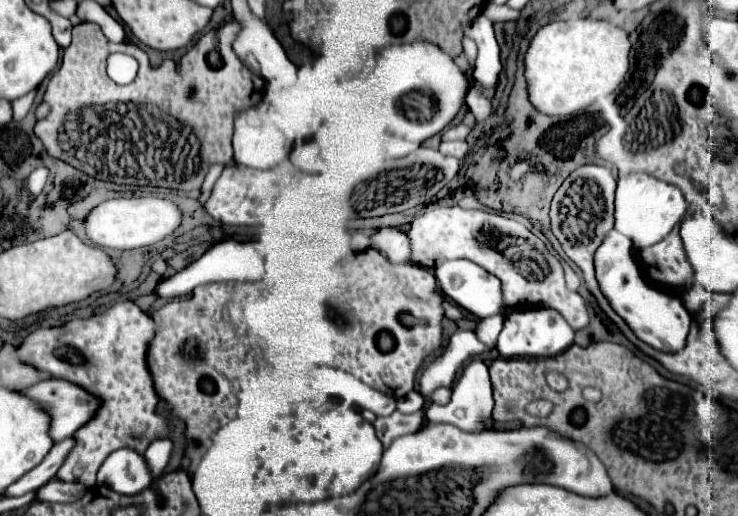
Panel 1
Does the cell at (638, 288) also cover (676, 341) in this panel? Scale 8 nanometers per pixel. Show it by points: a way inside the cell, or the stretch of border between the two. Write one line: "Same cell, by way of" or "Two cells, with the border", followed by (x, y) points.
Same cell, by way of (643, 305)

